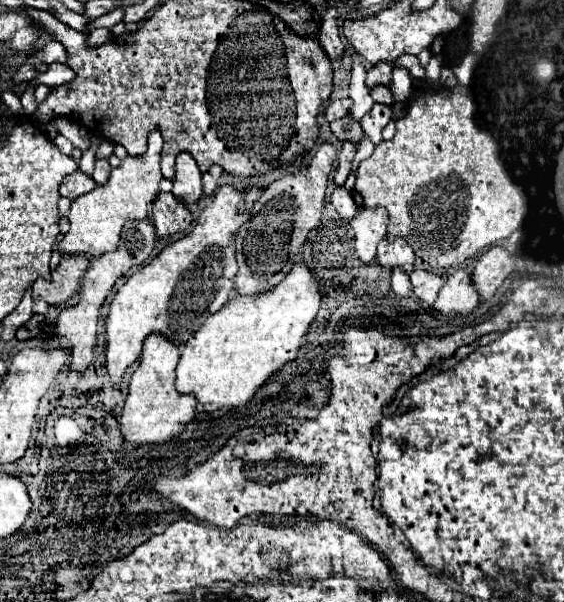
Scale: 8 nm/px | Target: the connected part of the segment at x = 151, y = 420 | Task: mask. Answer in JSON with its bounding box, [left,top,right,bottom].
[119,335,195,455]

